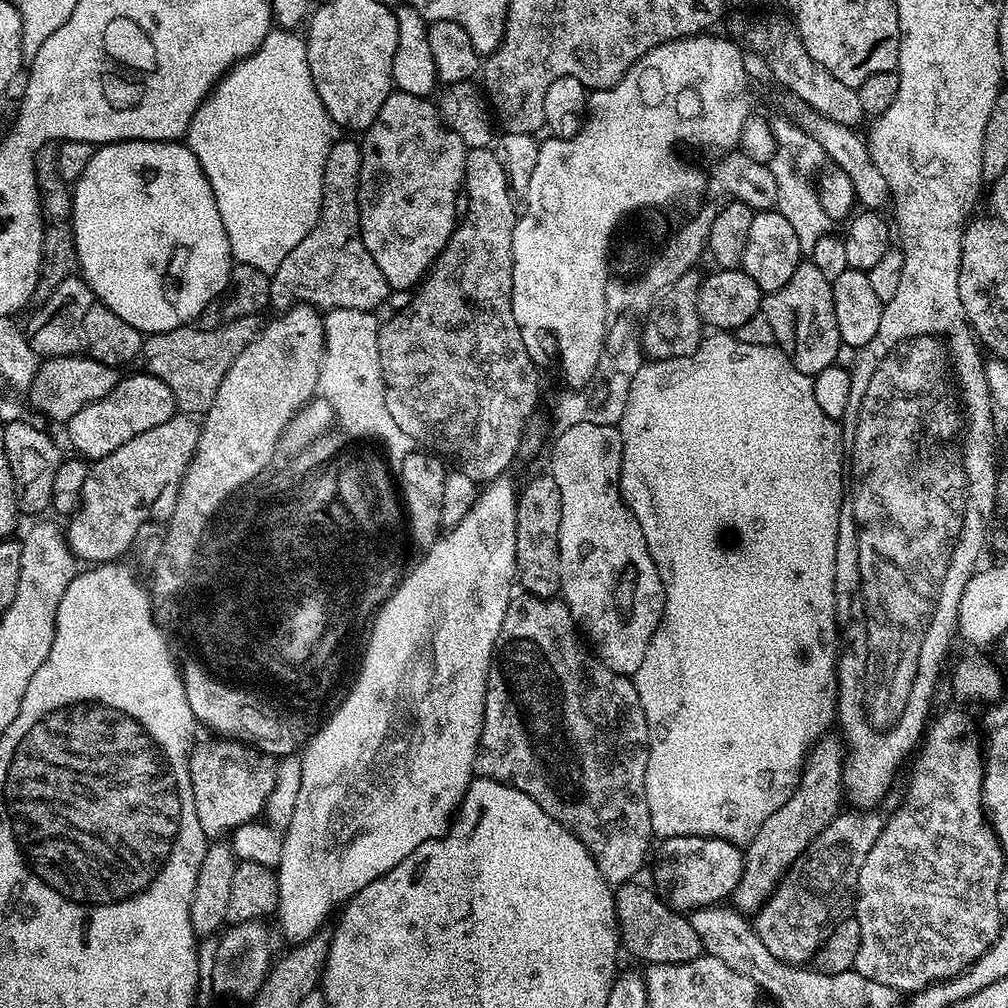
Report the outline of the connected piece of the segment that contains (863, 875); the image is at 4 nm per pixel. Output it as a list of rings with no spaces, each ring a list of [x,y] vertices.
[[[948,712],[945,716],[940,716],[936,721],[931,721],[918,751],[915,753],[912,764],[912,777],[908,780],[908,789],[904,792],[904,801],[885,819],[884,828],[877,836],[877,840],[866,855],[866,860],[862,864],[857,882],[854,887],[856,894],[856,913],[854,919],[858,926],[860,941],[856,951],[856,963],[854,970],[874,982],[882,982],[882,986],[890,986],[897,994],[911,994],[917,989],[922,989],[927,984],[944,981],[952,976],[959,975],[968,965],[983,955],[984,951],[996,939],[997,933],[1002,927],[1000,916],[1002,909],[1000,901],[995,892],[1000,886],[1000,873],[1002,865],[1002,853],[1000,844],[992,831],[991,823],[986,819],[986,813],[982,807],[980,799],[980,787],[984,781],[984,762],[982,759],[982,740],[977,732],[972,729],[972,724],[960,712]]]

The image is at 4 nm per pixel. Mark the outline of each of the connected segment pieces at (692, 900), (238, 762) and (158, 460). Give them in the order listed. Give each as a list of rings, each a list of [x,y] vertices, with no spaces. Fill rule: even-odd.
[[[670,836],[661,844],[656,852],[655,887],[673,908],[691,910],[715,904],[735,889],[744,868],[744,854],[737,845],[713,836]]]
[[[212,738],[205,744],[197,743],[188,758],[188,783],[194,796],[194,810],[199,831],[205,837],[218,838],[222,832],[231,833],[243,824],[251,824],[256,816],[265,809],[268,795],[276,781],[277,765],[267,755],[261,754],[255,747],[231,738]]]
[[[177,414],[172,419],[162,422],[162,426],[154,426],[154,430],[146,430],[146,434],[138,434],[138,438],[130,438],[126,446],[118,446],[106,458],[95,461],[88,469],[88,477],[82,486],[78,511],[67,521],[66,535],[68,548],[81,561],[92,560],[93,565],[116,562],[120,556],[136,540],[136,531],[144,524],[148,511],[169,492],[179,485],[180,479],[192,460],[192,452],[200,437],[200,429],[195,419],[184,414]]]

